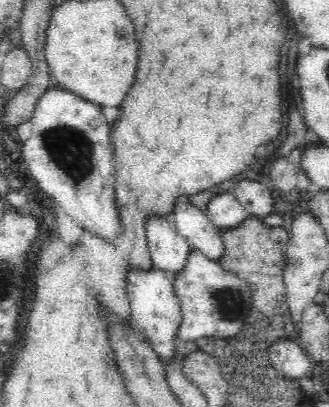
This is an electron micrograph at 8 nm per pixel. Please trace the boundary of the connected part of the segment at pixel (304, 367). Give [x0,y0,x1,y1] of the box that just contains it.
[268,339,313,381]

